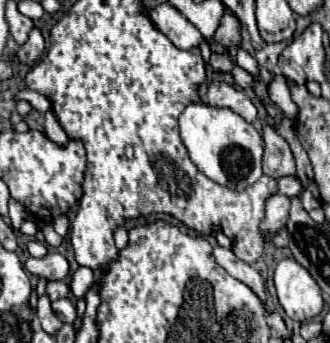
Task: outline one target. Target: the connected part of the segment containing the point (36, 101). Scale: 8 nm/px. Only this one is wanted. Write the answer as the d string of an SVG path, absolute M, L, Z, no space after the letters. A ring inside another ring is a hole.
M23 89L23 91L19 91L17 99L25 99L25 101L29 101L29 103L39 111L39 113L47 113L47 111L51 109L49 99L47 99L45 95L37 93L37 91L31 91L31 89Z

